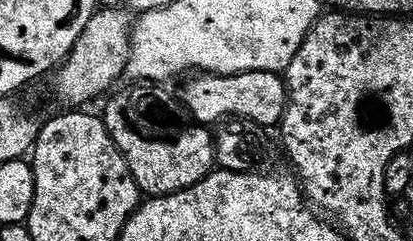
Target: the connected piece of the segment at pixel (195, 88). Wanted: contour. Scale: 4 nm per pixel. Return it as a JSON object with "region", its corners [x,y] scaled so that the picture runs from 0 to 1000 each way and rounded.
{"region":[[[615,286],[608,303],[567,303],[552,320],[482,311],[475,324],[475,336],[458,340],[429,386],[429,402],[446,456],[489,523],[511,527],[542,494],[596,494],[600,506],[637,510],[683,490],[695,361],[676,303]]]}

